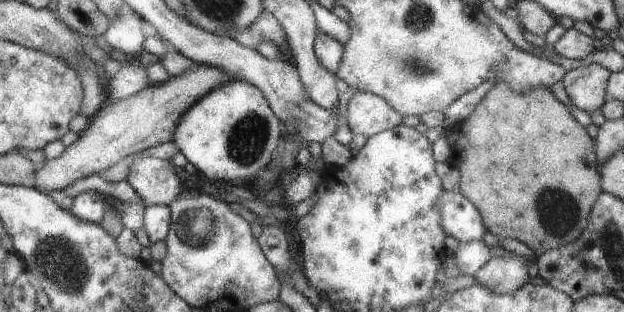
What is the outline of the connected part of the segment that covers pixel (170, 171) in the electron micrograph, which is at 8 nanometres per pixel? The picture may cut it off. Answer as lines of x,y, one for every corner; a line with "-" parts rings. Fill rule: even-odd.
160,157
138,159
130,169
127,180
149,207
171,205
182,195
188,194
174,164

